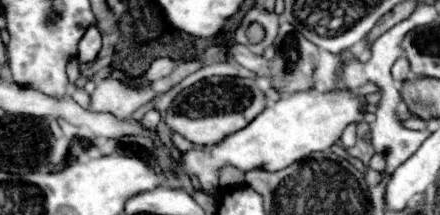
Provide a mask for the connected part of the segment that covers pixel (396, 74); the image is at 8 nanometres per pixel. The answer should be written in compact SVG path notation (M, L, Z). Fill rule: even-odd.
M402 56L402 58L398 58L396 62L394 62L394 66L392 66L392 78L394 80L406 80L406 78L410 78L410 68L408 68L408 60Z

